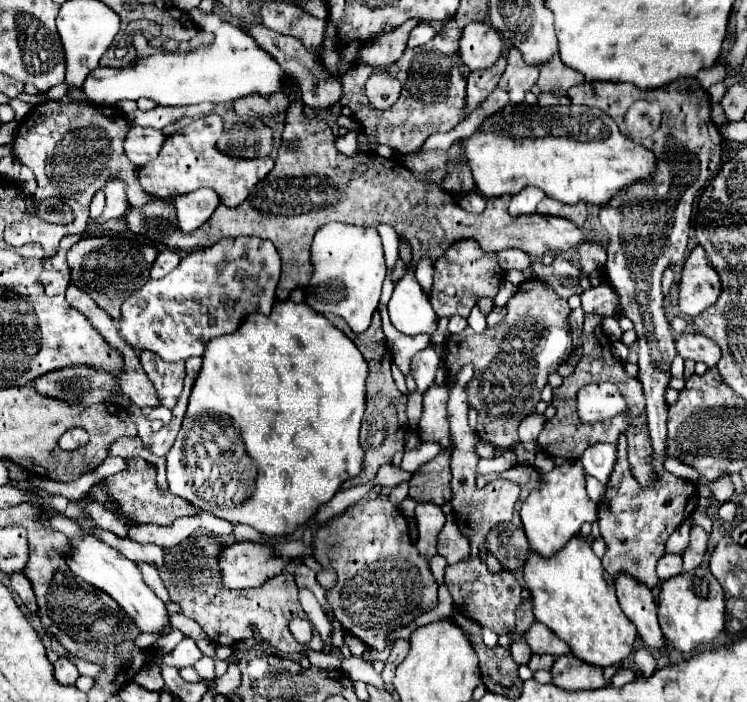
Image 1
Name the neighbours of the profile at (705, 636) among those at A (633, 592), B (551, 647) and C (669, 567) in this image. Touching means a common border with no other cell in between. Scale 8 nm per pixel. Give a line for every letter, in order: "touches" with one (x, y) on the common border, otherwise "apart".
A: touches (659, 624)
B: apart
C: touches (673, 576)

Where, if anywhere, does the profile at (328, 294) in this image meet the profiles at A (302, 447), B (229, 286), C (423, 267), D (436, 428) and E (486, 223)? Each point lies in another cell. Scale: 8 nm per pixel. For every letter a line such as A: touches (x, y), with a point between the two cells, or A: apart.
A: touches (314, 309)
B: apart
C: apart
D: apart
E: touches (321, 228)

